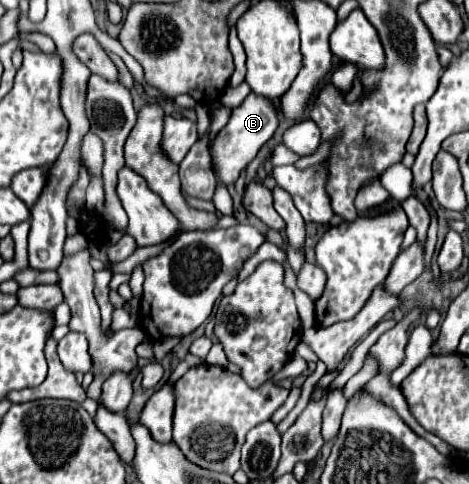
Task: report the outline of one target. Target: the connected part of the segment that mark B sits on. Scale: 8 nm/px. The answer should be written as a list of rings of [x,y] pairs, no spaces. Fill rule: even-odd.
[[[253,92],[243,100],[243,104],[239,108],[233,110],[229,124],[219,132],[219,136],[211,148],[213,166],[215,166],[215,174],[217,174],[219,182],[231,184],[239,178],[241,170],[257,156],[259,148],[275,134],[275,130],[279,126],[279,118],[281,118],[281,112],[269,98],[261,98]]]

